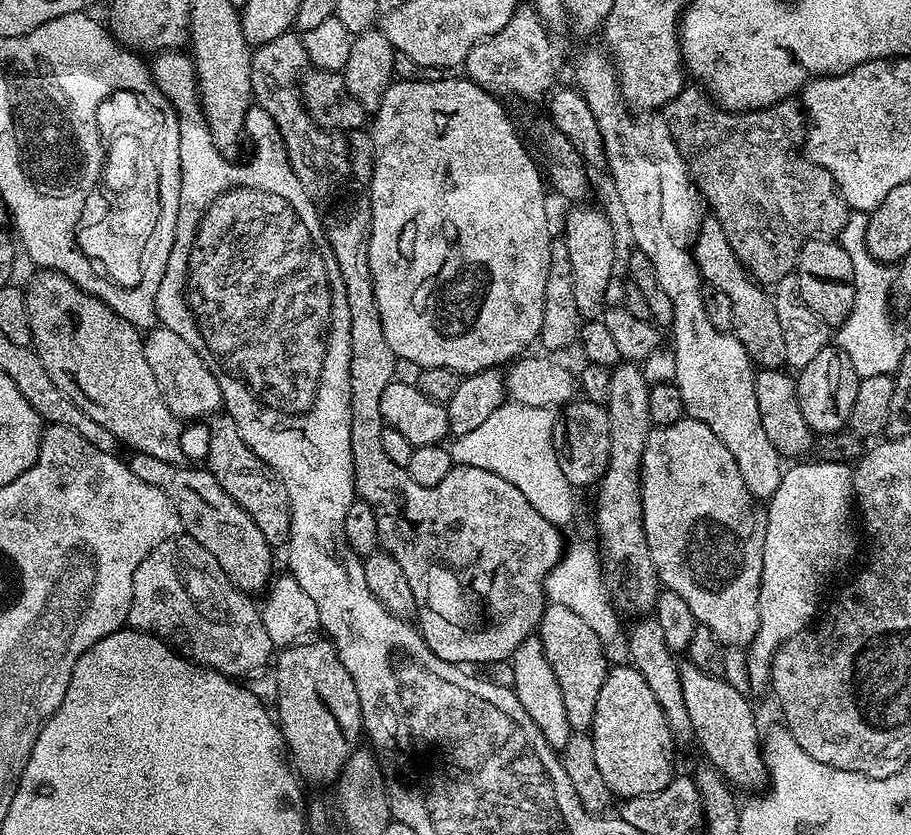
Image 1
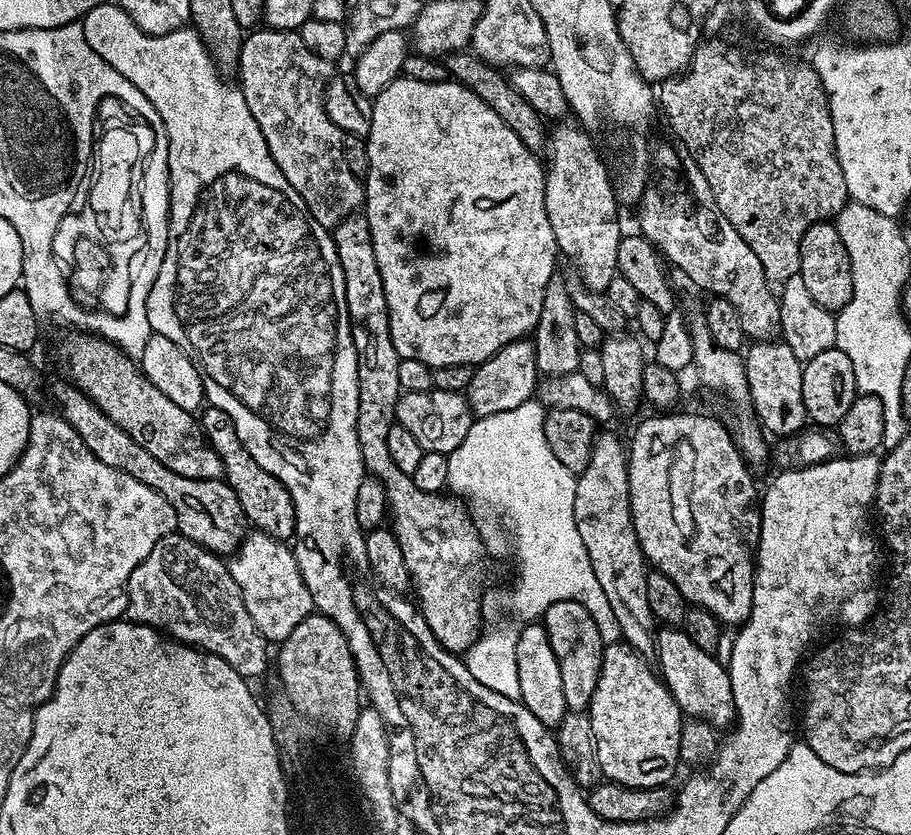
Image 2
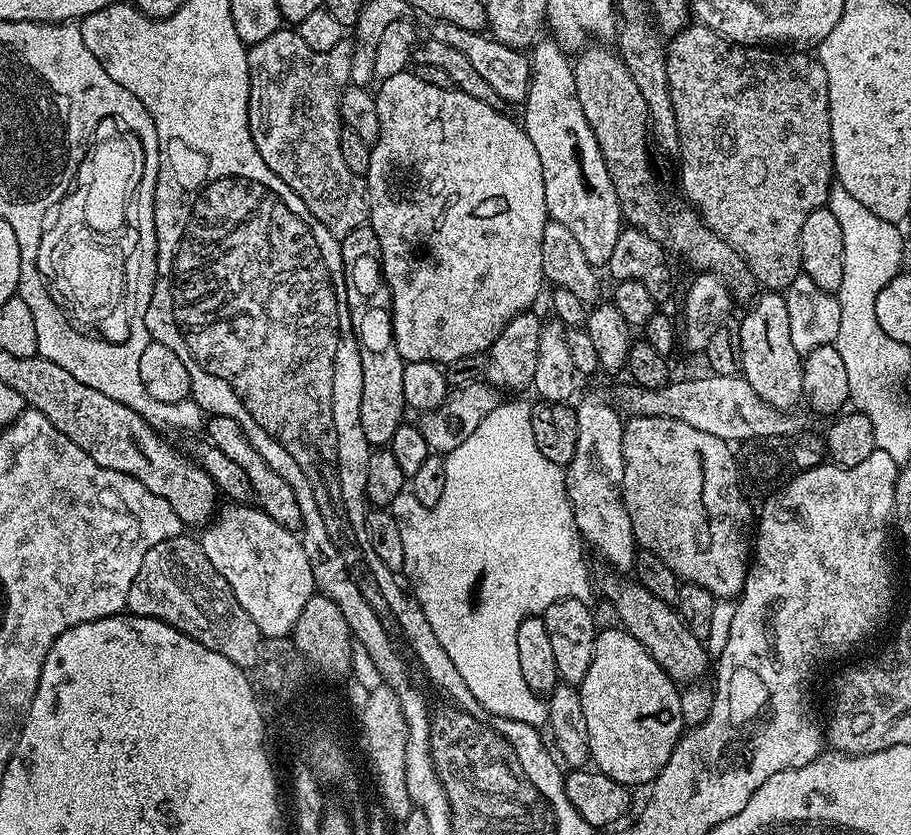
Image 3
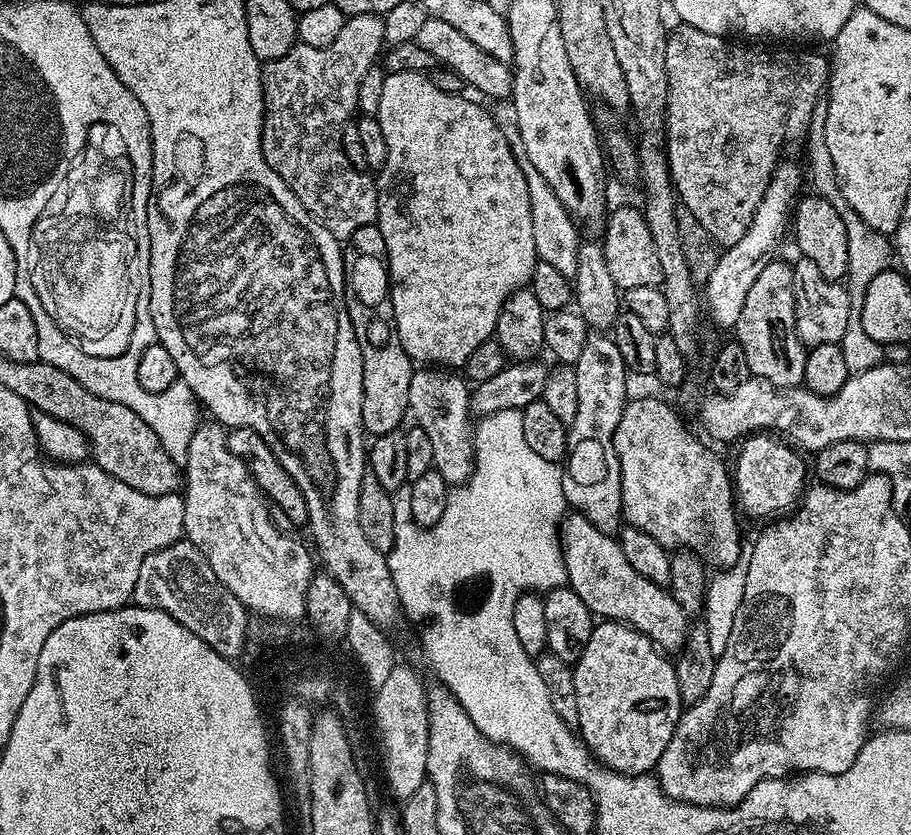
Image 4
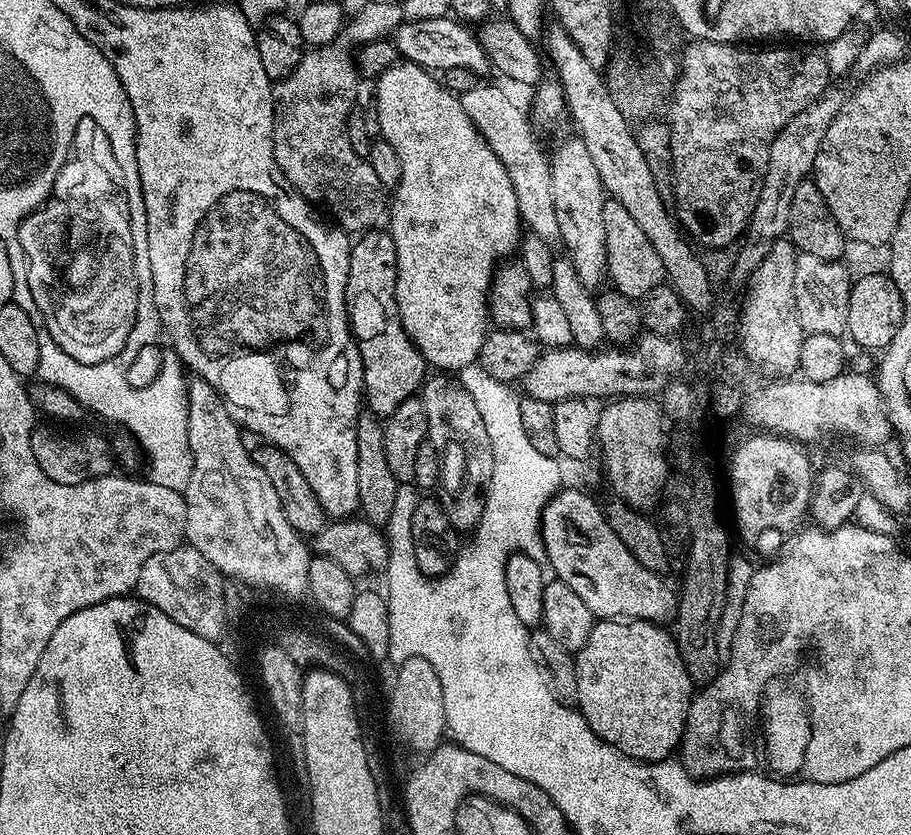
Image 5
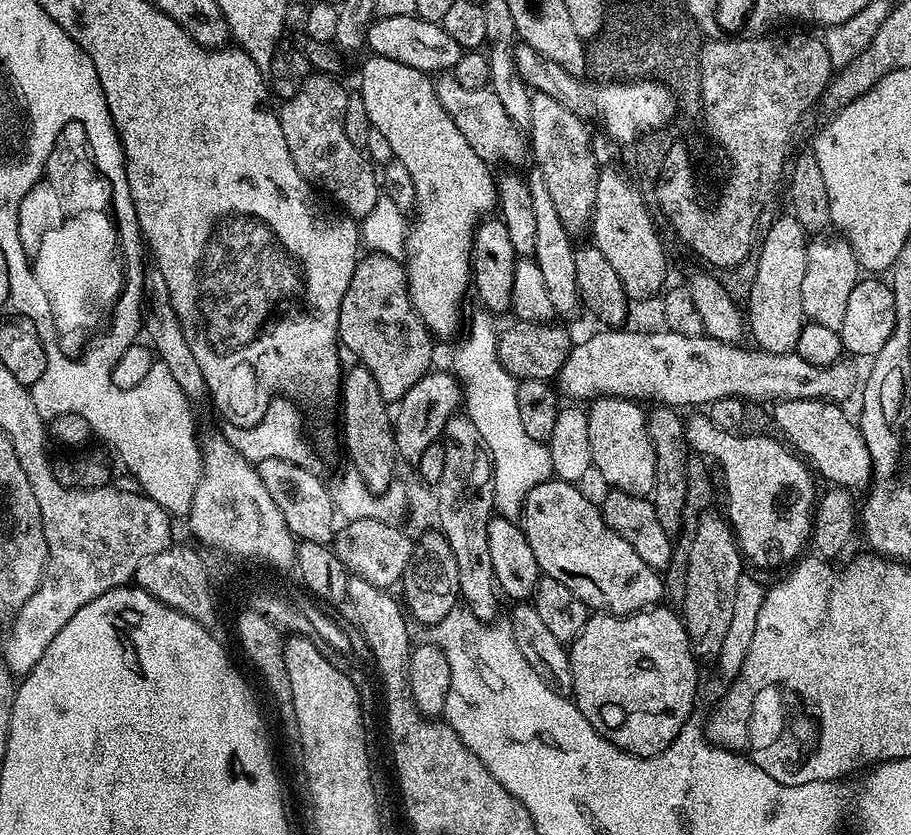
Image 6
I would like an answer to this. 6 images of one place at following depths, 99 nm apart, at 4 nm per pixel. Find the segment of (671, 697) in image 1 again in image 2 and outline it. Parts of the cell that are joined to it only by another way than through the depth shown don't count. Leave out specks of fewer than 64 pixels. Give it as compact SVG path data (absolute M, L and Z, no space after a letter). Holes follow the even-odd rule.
M597 431L586 470L576 476L574 526L578 526L580 544L586 546L590 566L594 566L594 578L598 578L606 594L606 602L610 602L614 609L623 643L629 644L640 656L655 657L658 622L646 599L649 569L634 530L630 510L628 453L625 443L621 443L612 432Z

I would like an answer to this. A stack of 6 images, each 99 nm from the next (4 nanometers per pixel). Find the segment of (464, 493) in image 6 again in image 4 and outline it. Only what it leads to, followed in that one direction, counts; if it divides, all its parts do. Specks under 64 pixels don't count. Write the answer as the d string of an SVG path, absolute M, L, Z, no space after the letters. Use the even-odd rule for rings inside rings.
M420 366L410 378L408 411L415 427L426 430L434 442L434 468L450 486L467 484L476 468L476 445L473 437L460 436L470 421L470 384L463 375L440 366Z

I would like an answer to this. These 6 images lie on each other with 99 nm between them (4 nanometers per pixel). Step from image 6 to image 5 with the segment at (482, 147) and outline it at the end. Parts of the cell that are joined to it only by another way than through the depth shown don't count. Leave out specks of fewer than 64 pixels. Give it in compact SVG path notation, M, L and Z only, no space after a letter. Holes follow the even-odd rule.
M477 82L474 90L459 93L462 110L474 122L476 129L486 138L490 150L498 154L502 166L506 166L506 174L510 174L510 182L514 182L514 194L518 194L518 210L520 219L527 229L538 238L549 242L559 241L558 218L554 214L554 197L550 194L550 168L548 156L540 149L536 141L536 132L529 113L524 112L496 84Z

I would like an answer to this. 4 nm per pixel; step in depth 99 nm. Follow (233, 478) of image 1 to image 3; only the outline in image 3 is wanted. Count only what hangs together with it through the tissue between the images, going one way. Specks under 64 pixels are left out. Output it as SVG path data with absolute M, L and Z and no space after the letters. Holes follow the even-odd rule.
M209 415L206 420L207 432L207 439L211 444L218 446L218 450L222 450L222 454L226 454L226 458L234 458L234 462L238 462L238 466L242 466L242 470L246 470L246 478L250 478L252 495L260 511L266 513L270 518L274 518L274 522L278 522L278 526L299 533L304 527L304 519L302 510L298 506L298 498L294 494L290 482L286 482L286 478L282 478L282 474L274 471L266 462L266 458L262 458L262 454L258 454L258 450L254 450L254 446L248 441L248 435L242 430L242 426L238 426L238 422L234 422L234 418Z

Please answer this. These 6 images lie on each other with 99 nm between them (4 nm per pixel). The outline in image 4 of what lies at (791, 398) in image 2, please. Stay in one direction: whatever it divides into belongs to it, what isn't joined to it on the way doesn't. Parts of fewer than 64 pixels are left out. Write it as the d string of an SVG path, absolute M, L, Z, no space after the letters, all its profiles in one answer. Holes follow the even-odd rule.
M774 258L762 269L743 303L734 327L734 340L742 346L752 376L775 388L795 388L803 385L808 353L796 333L796 303L794 274L789 261Z

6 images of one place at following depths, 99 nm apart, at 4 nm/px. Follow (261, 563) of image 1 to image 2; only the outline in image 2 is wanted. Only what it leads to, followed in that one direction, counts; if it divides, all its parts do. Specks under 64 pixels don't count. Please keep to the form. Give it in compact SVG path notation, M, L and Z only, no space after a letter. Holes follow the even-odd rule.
M71 382L63 383L52 388L53 398L60 403L59 415L70 422L74 430L78 430L82 442L90 446L90 454L106 462L106 466L114 466L130 474L130 478L138 478L138 482L146 482L146 486L158 490L158 494L162 494L162 498L166 498L166 502L174 506L179 535L190 538L198 546L207 548L221 558L231 557L250 531L242 502L238 502L238 494L234 494L232 487L224 480L182 478L182 474L174 474L174 470L162 466L162 462L158 462L154 454L138 446L138 442L134 442L134 438L130 438L126 430L114 426L114 422L110 422L110 418L106 418L106 414L102 414L102 410L94 406L94 402L89 396L85 396L81 388Z

